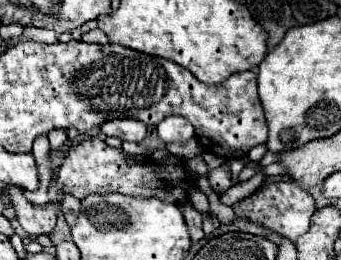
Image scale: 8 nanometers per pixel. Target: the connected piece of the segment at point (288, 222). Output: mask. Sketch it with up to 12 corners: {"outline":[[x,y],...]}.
{"outline":[[268,184],[234,204],[238,216],[294,242],[314,198],[300,184]]}

